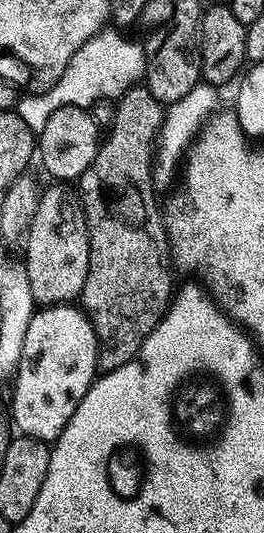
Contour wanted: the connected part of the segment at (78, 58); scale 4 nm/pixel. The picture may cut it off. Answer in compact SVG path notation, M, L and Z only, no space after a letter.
M104 27L89 38L69 59L65 71L61 71L61 79L49 87L49 91L20 96L17 112L21 119L25 119L25 127L29 127L35 134L39 134L45 127L45 119L57 111L62 105L76 105L90 110L91 105L98 101L114 102L123 97L131 88L138 86L145 77L145 49L135 41L122 37L120 30L115 27Z

